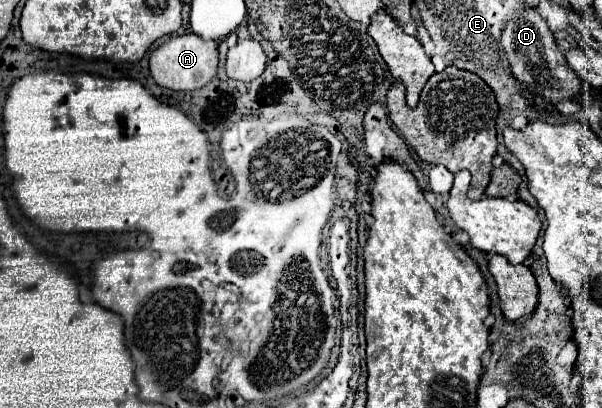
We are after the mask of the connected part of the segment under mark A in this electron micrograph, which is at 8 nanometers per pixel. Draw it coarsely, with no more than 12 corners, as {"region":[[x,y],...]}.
{"region":[[171,37],[149,55],[159,87],[195,91],[217,73],[217,41]]}

